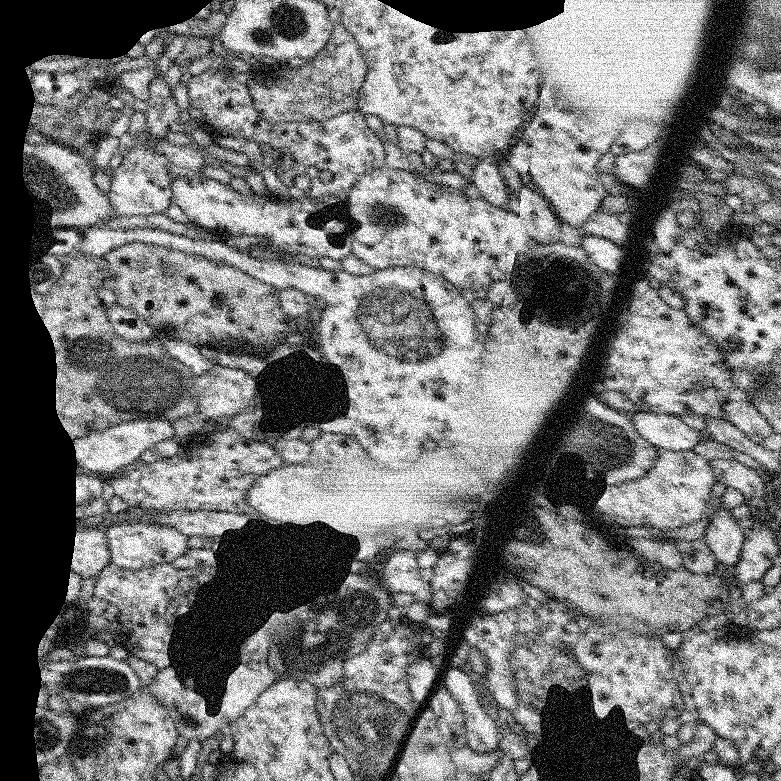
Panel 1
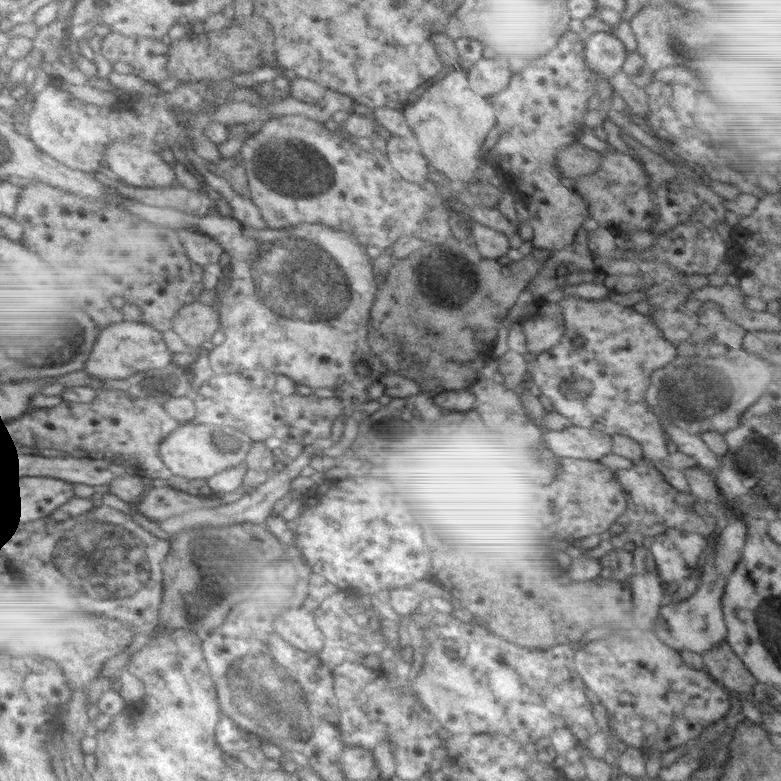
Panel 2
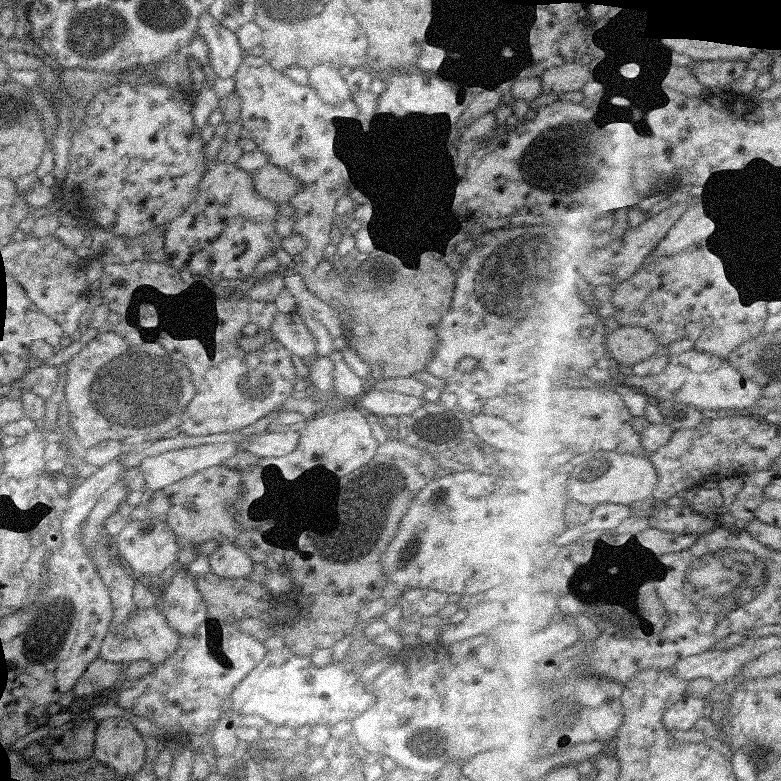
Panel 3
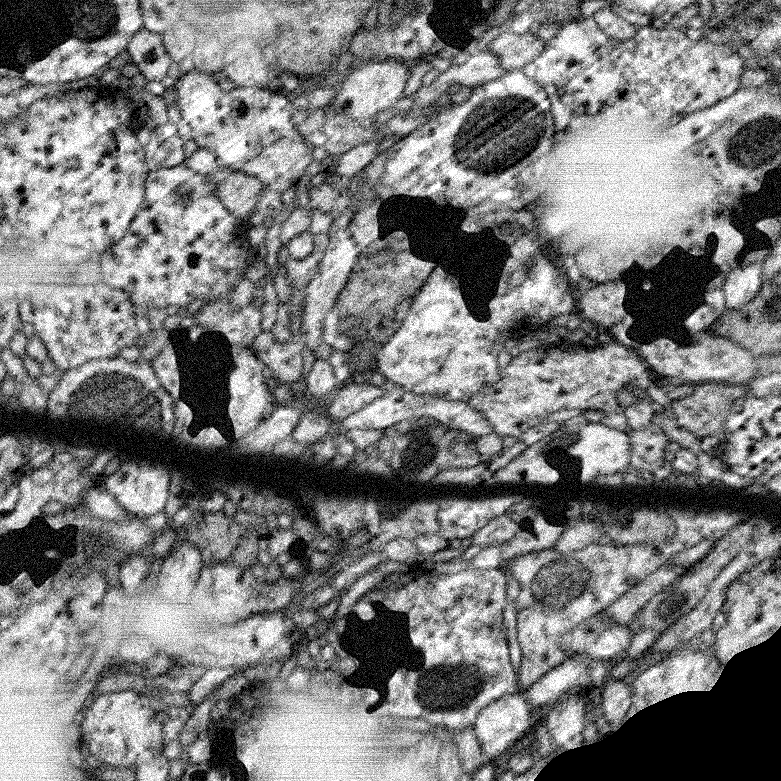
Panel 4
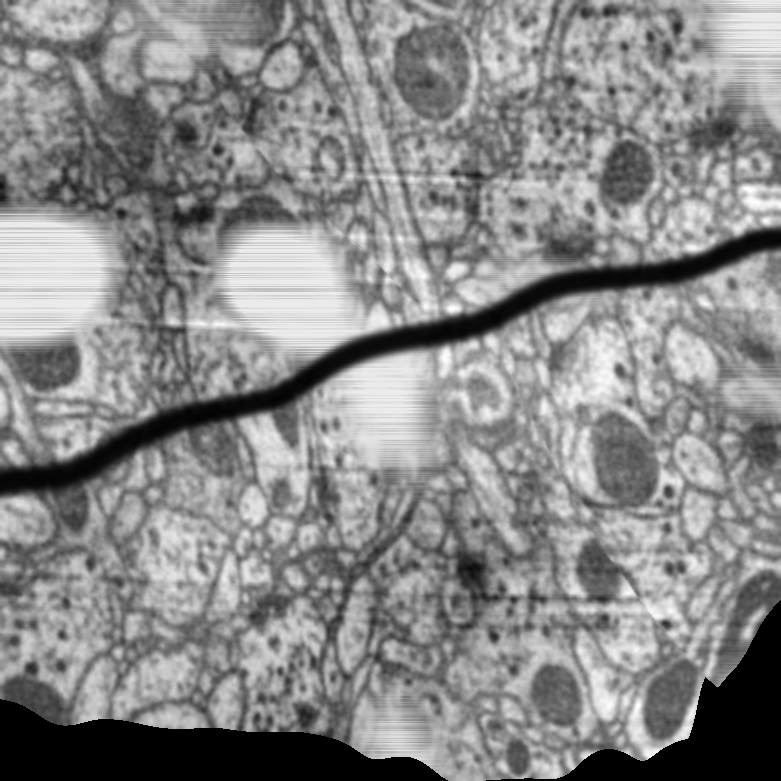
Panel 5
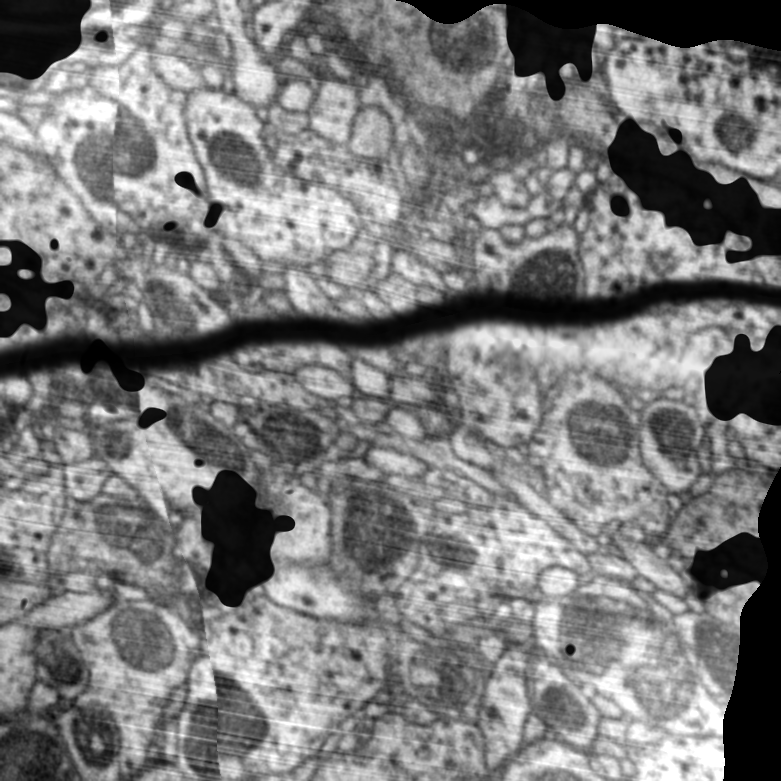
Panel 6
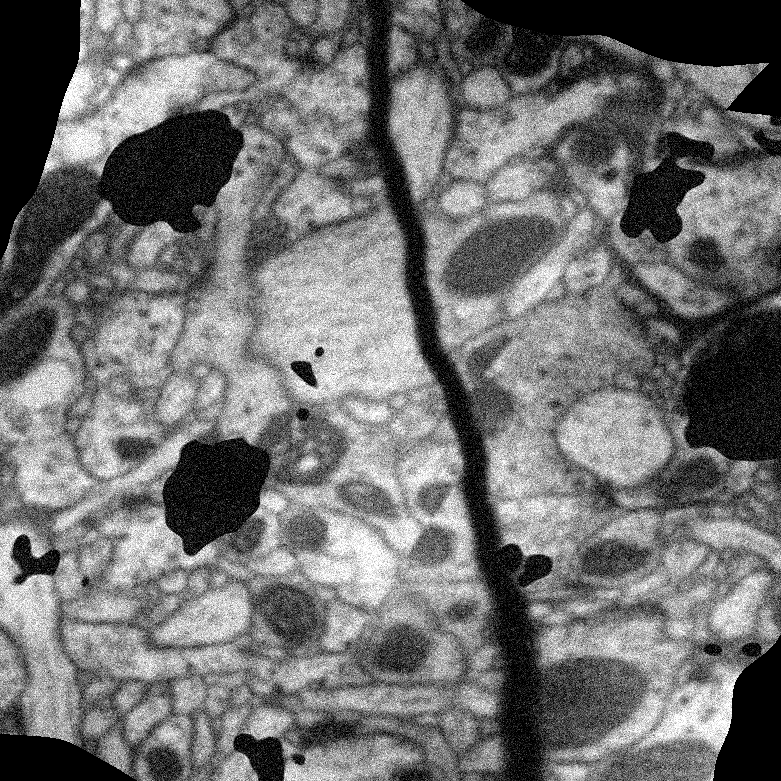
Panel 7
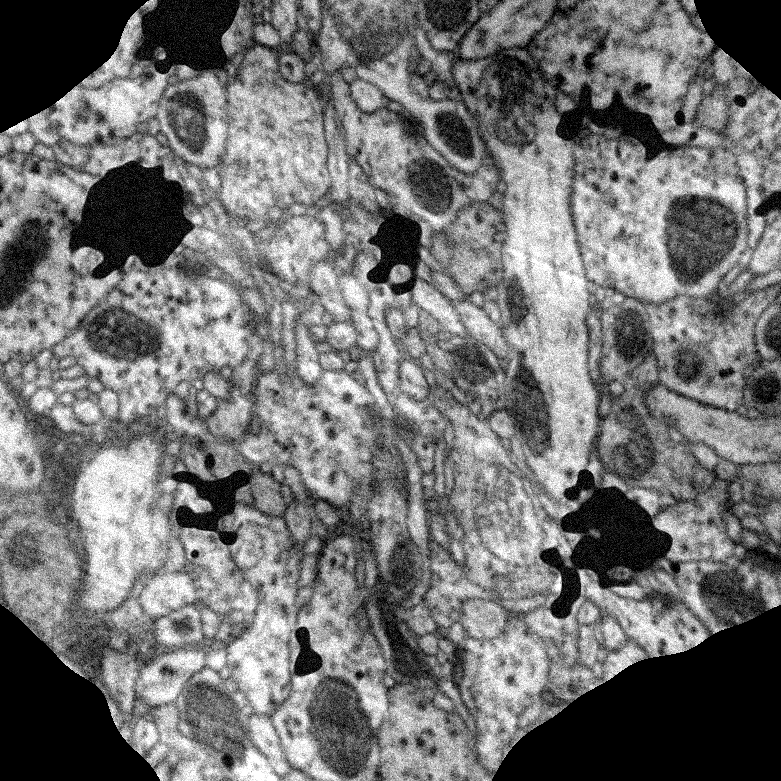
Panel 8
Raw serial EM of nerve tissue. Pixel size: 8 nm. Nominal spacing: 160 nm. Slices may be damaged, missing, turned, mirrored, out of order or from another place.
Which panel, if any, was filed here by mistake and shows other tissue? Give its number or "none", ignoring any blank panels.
7

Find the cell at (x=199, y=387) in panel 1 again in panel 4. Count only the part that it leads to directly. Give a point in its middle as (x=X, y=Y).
(x=667, y=352)

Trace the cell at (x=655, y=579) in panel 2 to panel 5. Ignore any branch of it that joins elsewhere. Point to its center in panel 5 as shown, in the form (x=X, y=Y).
(x=167, y=59)

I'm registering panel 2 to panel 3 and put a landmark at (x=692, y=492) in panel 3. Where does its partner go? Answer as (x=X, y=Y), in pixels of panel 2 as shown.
(x=131, y=473)

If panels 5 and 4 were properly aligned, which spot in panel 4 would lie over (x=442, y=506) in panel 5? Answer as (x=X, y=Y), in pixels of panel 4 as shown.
(x=597, y=289)

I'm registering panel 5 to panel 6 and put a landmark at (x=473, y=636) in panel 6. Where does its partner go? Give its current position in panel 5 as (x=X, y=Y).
(x=189, y=115)

